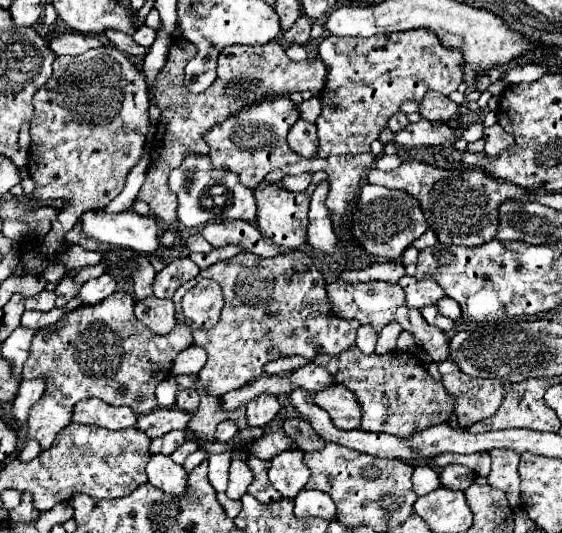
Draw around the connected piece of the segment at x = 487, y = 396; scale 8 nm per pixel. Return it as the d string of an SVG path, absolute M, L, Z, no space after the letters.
M439 363L439 373L443 375L443 385L447 393L455 399L455 415L461 427L489 419L503 403L505 389L497 379L471 379L459 371L457 363Z

